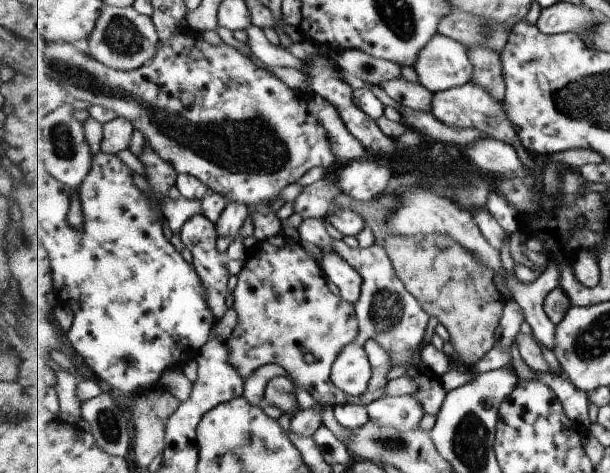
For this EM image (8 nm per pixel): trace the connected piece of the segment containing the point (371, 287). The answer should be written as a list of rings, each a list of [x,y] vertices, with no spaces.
[[[337,239],[333,241],[333,249],[362,275],[362,291],[356,305],[359,322],[358,336],[365,341],[373,339],[381,347],[386,347],[390,352],[393,367],[406,367],[404,375],[412,377],[417,384],[417,391],[411,395],[423,405],[425,413],[439,415],[446,402],[448,391],[441,386],[437,373],[431,371],[423,361],[423,350],[430,344],[423,345],[427,323],[431,321],[429,313],[403,283],[394,261],[383,246],[375,244],[368,248],[361,246],[351,248],[345,245],[342,239]]]

